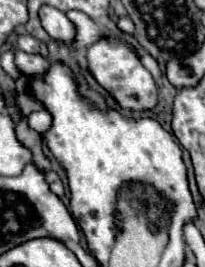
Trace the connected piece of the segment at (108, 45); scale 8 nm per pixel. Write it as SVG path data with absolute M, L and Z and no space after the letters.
M114 36L100 40L88 48L86 58L88 58L88 66L90 66L90 72L96 78L96 82L104 90L108 90L122 108L152 110L156 106L156 102L158 102L156 82L154 82L152 74L140 64L138 56L132 52L132 48L124 40L114 38Z

